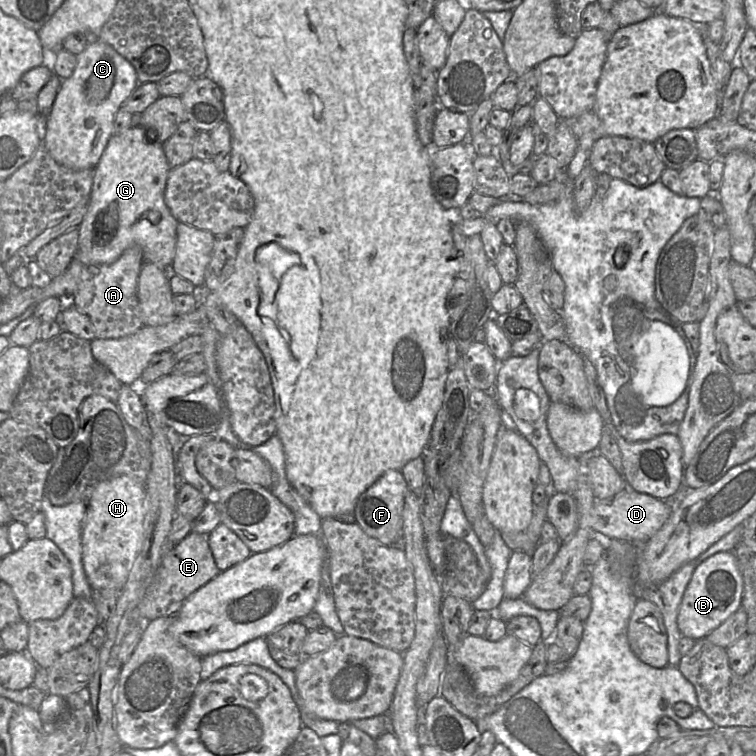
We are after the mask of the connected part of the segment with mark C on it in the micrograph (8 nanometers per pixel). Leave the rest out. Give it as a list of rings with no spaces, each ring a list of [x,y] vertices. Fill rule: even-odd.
[[[99,39],[88,42],[76,59],[72,75],[61,80],[51,110],[43,118],[42,142],[58,164],[75,170],[94,169],[113,135],[113,122],[118,110],[139,81],[133,65]]]

